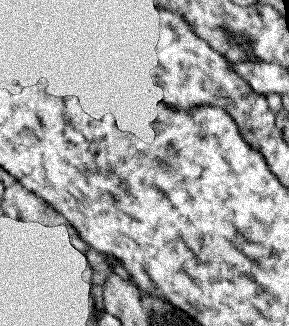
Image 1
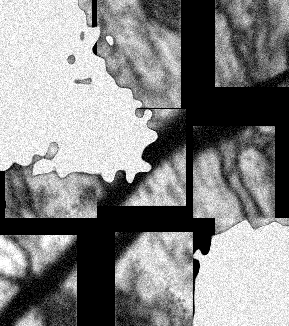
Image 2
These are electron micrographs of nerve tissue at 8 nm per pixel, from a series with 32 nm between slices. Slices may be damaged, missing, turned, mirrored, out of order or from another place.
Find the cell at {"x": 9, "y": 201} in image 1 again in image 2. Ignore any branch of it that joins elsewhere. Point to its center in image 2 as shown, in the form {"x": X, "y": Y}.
{"x": 272, "y": 66}

